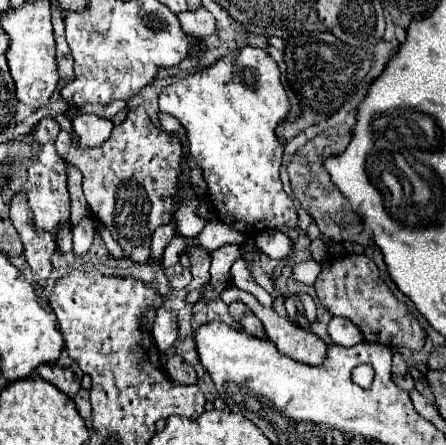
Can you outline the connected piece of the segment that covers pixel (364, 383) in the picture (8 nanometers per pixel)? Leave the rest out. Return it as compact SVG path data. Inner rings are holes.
M359 365L359 367L355 369L353 381L355 381L359 387L369 387L369 385L373 383L373 375L375 375L375 371L373 371L371 365Z

